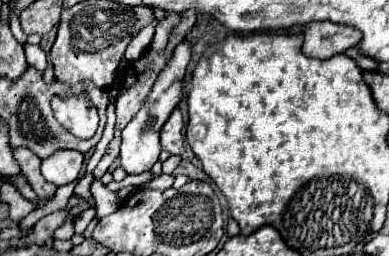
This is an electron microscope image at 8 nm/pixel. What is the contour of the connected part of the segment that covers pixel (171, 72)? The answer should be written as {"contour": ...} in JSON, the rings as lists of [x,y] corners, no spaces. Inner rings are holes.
{"contour":[[[184,40],[174,48],[170,62],[158,74],[158,80],[154,82],[154,88],[148,94],[148,98],[144,100],[138,114],[122,130],[120,166],[128,174],[142,174],[158,162],[158,156],[160,156],[160,128],[164,126],[164,122],[168,120],[168,116],[172,114],[172,110],[180,104],[180,100],[184,96],[184,76],[186,76],[186,68],[188,68],[190,60],[192,60],[192,44],[188,40]]]}

